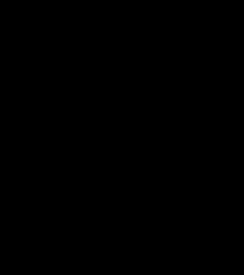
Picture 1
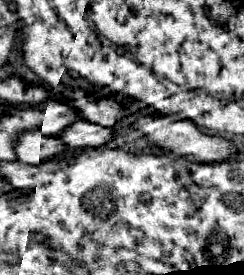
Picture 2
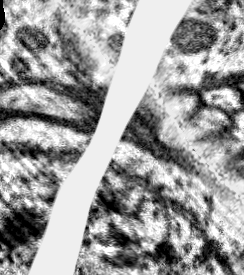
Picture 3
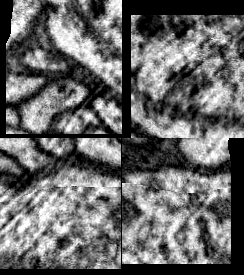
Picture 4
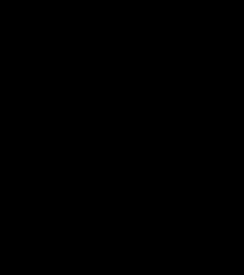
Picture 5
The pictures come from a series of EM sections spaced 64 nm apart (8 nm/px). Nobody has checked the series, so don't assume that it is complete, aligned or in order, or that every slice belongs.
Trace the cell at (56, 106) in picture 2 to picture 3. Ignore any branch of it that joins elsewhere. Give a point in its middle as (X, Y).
(207, 119)

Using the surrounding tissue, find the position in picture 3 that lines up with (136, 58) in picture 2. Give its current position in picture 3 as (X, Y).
(155, 198)

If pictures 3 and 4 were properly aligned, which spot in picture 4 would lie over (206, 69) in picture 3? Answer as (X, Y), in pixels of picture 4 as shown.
(68, 177)

